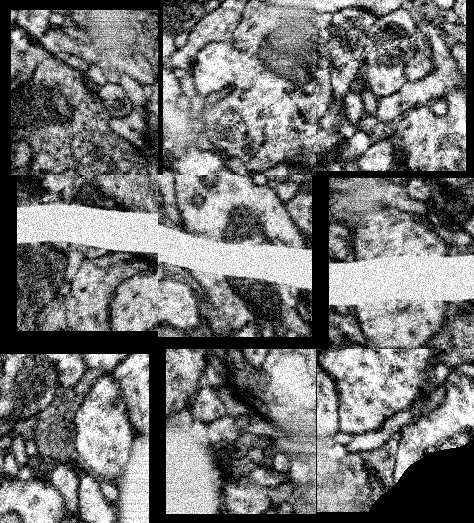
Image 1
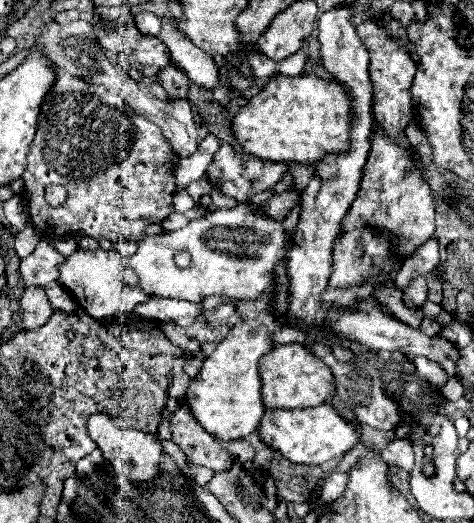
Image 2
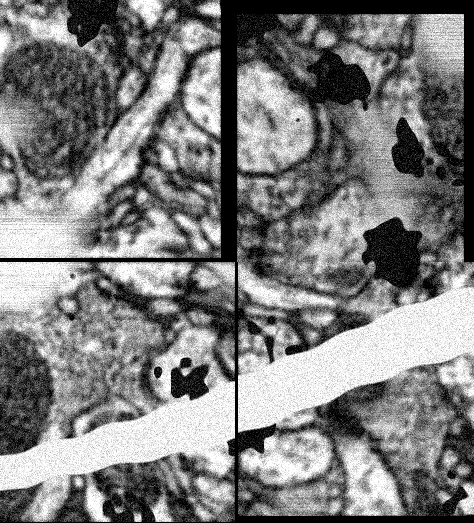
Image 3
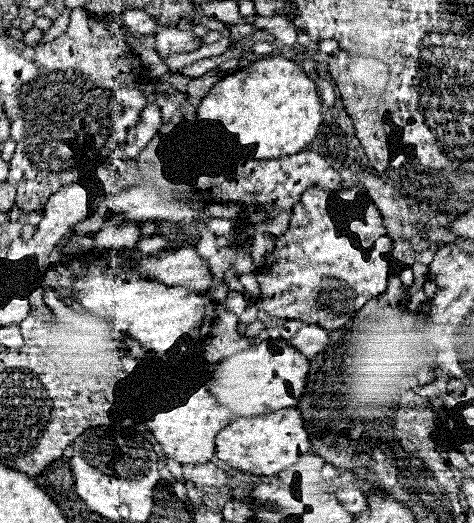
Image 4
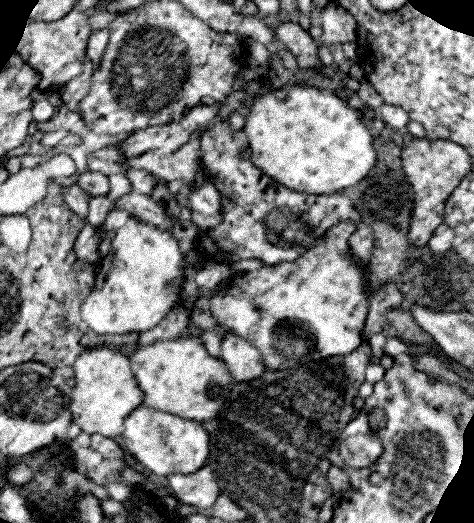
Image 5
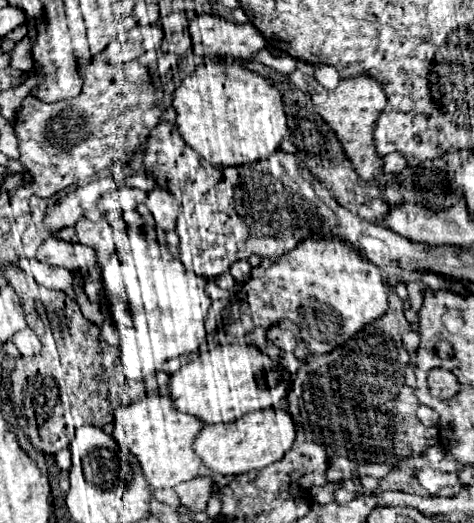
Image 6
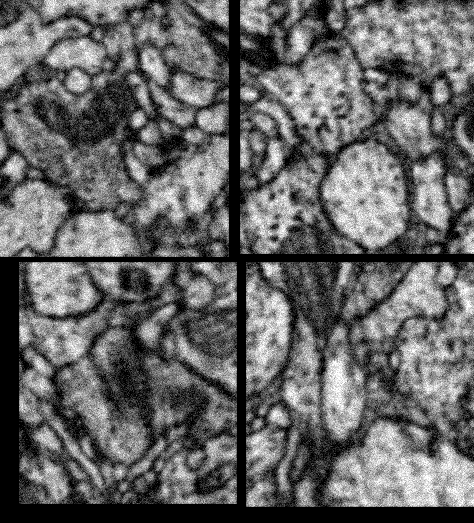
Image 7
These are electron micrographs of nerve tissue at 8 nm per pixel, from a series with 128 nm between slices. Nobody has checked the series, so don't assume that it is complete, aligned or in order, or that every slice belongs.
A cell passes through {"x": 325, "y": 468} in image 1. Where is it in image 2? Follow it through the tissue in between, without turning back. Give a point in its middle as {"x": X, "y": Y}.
{"x": 418, "y": 293}

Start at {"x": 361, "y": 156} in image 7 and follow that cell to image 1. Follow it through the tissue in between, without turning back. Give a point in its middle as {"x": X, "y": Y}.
{"x": 400, "y": 304}

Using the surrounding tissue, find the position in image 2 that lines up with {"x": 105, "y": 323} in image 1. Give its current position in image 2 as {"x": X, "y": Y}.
{"x": 235, "y": 431}

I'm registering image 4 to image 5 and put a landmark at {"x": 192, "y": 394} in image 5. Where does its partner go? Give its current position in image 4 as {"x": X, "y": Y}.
{"x": 264, "y": 389}

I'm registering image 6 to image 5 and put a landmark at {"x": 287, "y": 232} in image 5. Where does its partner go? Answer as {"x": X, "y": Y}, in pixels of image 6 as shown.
{"x": 268, "y": 208}

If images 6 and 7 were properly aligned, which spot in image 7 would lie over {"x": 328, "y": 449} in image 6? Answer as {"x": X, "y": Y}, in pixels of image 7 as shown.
{"x": 77, "y": 367}

